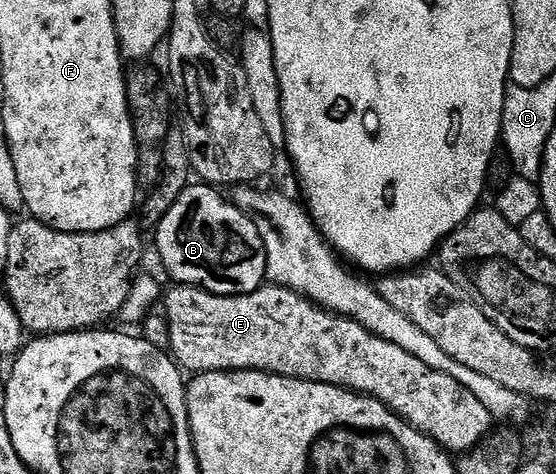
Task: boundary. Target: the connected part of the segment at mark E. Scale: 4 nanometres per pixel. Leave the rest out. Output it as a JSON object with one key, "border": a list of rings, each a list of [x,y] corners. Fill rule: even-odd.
{"border":[[[177,284],[173,288],[165,294],[167,334],[171,337],[169,350],[184,371],[208,374],[210,370],[263,370],[266,374],[341,386],[384,402],[411,427],[420,430],[426,438],[432,438],[448,452],[472,450],[493,429],[489,408],[485,408],[485,404],[481,404],[469,388],[445,376],[445,372],[429,368],[429,364],[421,364],[421,360],[417,360],[417,356],[409,356],[405,348],[397,348],[397,344],[389,344],[389,340],[376,338],[353,319],[332,314],[289,288],[264,284],[248,294],[233,296],[210,294],[200,286]]]}

